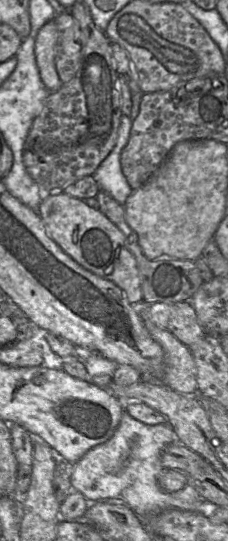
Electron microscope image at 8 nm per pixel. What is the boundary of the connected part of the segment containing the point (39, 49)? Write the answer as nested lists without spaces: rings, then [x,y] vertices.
[[[54,20],[45,23],[36,36],[35,58],[40,78],[49,92],[55,92],[63,84],[55,66],[58,30]]]

